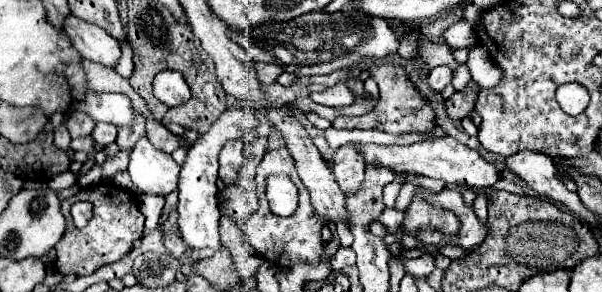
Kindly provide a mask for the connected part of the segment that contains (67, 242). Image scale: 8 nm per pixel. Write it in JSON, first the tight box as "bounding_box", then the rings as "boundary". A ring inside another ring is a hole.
{"bounding_box":[55,183,145,275],"boundary":[[[99,183],[93,187],[81,189],[77,195],[61,201],[61,213],[67,219],[65,235],[55,245],[55,249],[57,249],[55,265],[61,275],[91,275],[99,267],[123,259],[129,253],[133,241],[141,239],[141,235],[143,235],[145,217],[141,215],[135,197],[129,191],[117,187],[115,183]],[[75,201],[93,203],[93,217],[83,229],[77,229],[71,225],[69,209],[71,209],[71,203],[75,203]]]}

